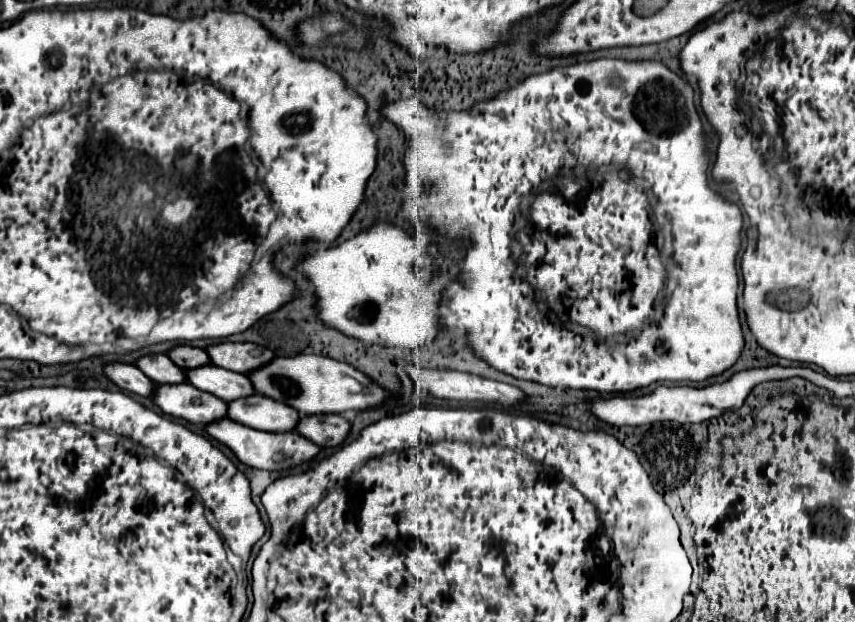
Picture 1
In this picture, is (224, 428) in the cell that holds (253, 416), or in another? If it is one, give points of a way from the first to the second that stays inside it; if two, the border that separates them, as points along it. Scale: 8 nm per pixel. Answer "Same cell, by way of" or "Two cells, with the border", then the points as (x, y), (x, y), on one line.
Two cells, with the border (227, 416), (234, 422), (237, 421), (237, 423), (242, 423), (259, 431), (280, 433), (295, 430)

